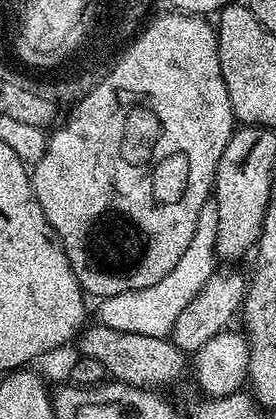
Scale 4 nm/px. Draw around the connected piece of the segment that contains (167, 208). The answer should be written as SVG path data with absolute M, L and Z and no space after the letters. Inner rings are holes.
M166 17L166 20L159 20L154 24L138 44L130 49L129 55L121 59L114 76L110 76L110 80L102 84L94 95L87 94L89 100L86 100L78 112L75 112L74 119L59 123L53 129L55 132L49 133L44 158L40 158L40 162L32 165L30 184L34 187L36 202L40 202L40 210L44 210L44 218L48 218L52 230L56 230L83 293L91 297L94 295L98 296L97 298L105 298L124 294L128 290L156 286L156 282L160 282L160 278L164 278L164 274L168 274L168 270L172 270L172 266L180 262L184 250L188 250L188 242L192 242L192 234L196 234L196 222L200 218L200 210L211 199L214 191L214 175L220 166L220 154L224 154L224 146L228 146L236 121L232 102L228 98L228 86L220 70L218 33L213 23L200 24L200 19Z

